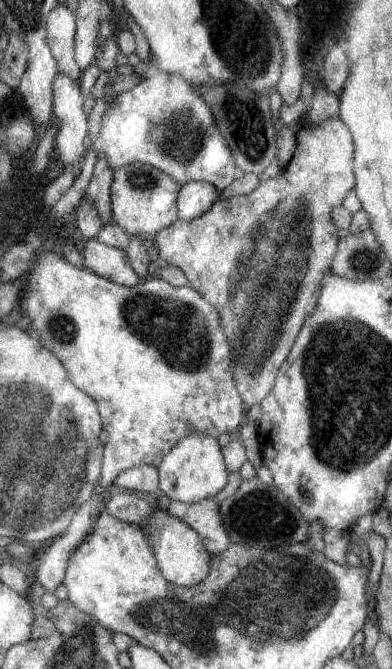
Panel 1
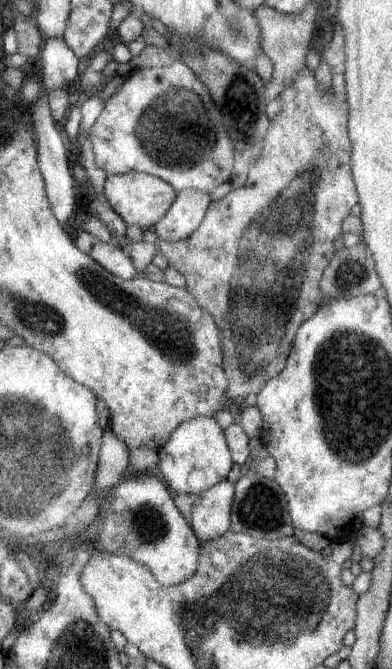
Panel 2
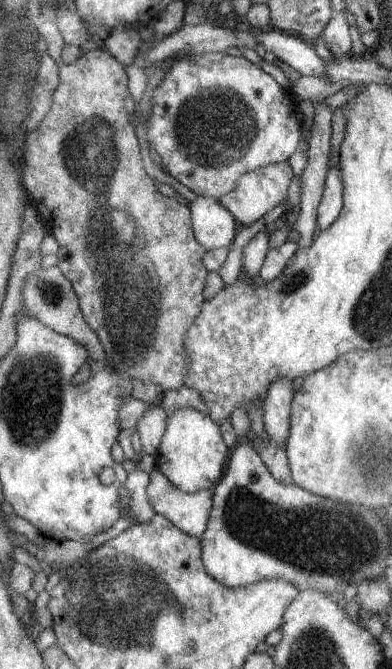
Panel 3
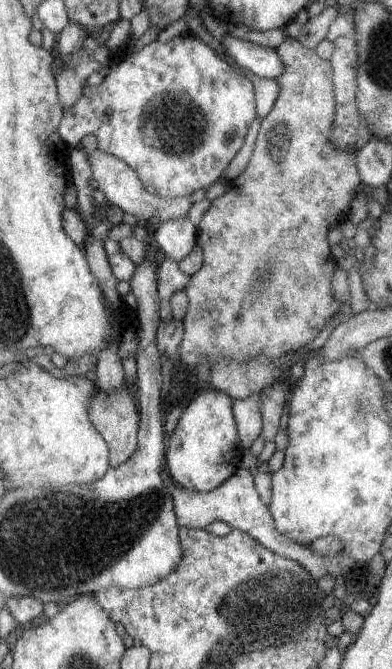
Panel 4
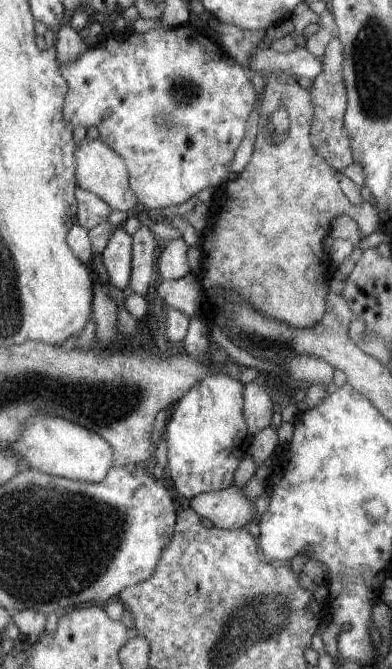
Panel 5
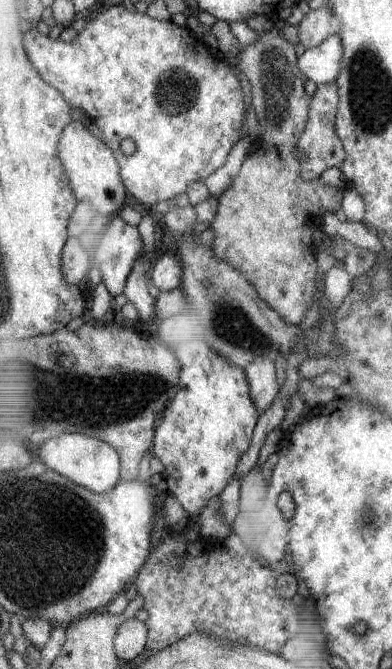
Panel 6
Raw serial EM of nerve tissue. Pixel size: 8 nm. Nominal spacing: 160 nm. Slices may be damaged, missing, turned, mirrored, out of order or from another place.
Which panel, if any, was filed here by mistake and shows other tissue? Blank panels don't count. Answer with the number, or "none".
none

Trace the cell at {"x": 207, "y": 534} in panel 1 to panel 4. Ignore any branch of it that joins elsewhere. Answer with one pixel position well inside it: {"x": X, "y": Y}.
{"x": 238, "y": 503}

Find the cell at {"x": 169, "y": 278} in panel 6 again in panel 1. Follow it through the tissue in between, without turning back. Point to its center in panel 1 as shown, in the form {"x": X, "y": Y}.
{"x": 196, "y": 199}

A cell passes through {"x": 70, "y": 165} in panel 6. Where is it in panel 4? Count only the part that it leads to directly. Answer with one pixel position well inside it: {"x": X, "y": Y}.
{"x": 119, "y": 180}

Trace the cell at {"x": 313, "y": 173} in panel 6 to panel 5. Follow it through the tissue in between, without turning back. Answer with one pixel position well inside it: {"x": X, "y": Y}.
{"x": 331, "y": 138}

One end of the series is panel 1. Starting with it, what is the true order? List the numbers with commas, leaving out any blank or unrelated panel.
1, 2, 3, 4, 5, 6

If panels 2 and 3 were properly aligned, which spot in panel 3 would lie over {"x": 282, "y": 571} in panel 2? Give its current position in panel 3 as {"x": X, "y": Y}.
{"x": 109, "y": 571}

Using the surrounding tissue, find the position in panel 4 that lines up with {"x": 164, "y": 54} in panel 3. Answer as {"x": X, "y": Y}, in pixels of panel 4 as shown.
{"x": 227, "y": 54}

